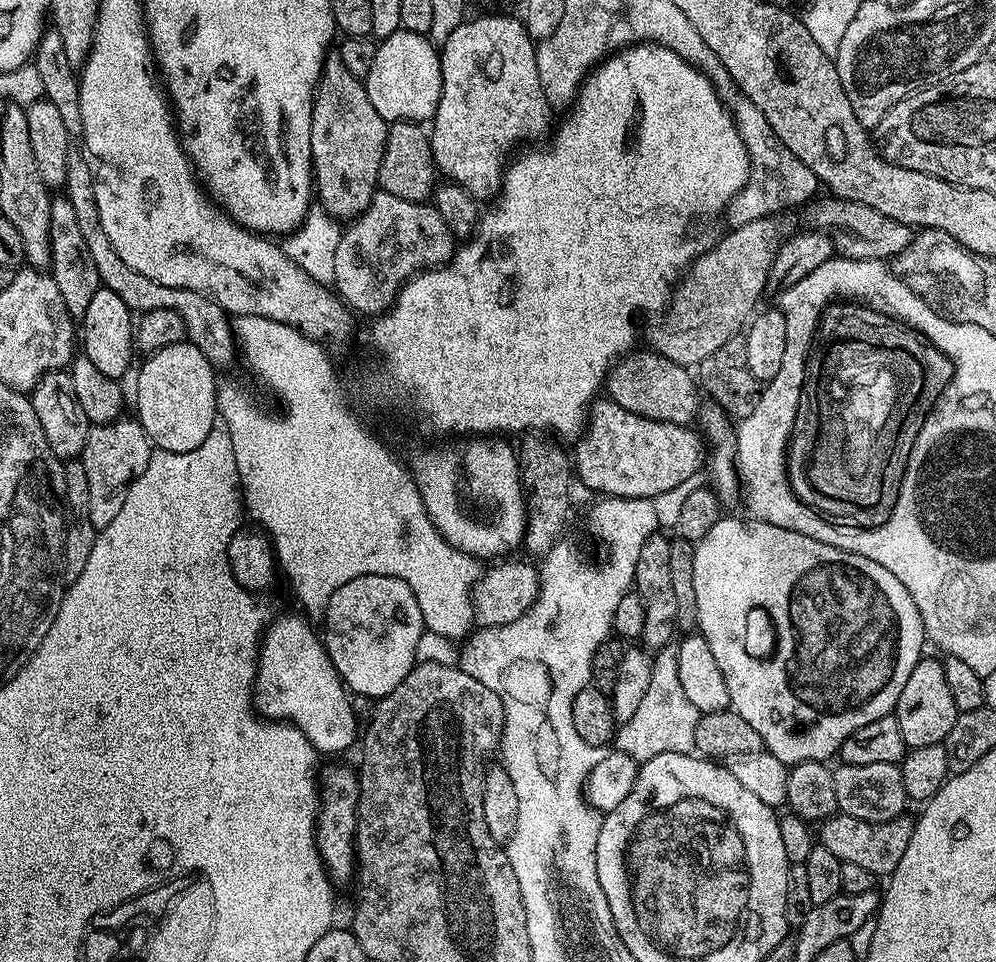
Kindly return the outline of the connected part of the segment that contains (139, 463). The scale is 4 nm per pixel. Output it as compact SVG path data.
M121 418L89 427L82 459L90 485L90 522L97 530L114 522L118 510L122 510L122 502L126 502L128 488L142 470L146 470L146 462L150 462L153 451L152 441L135 418Z

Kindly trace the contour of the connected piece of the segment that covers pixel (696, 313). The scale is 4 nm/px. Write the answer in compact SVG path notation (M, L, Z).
M784 215L758 218L754 222L746 222L746 226L741 228L725 231L709 252L702 254L688 267L663 313L664 321L657 328L649 330L647 347L659 356L670 358L670 362L699 366L706 358L710 358L710 354L714 354L714 350L718 350L718 346L723 346L725 342L730 342L730 338L741 335L742 329L757 311L756 303L759 302L760 295L768 288L768 275L774 258L780 252L780 245L793 235L792 220Z

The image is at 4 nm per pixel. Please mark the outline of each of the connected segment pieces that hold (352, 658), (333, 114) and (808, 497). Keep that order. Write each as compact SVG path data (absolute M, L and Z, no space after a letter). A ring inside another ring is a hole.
M359 576L346 586L338 586L330 598L322 617L322 639L330 654L330 662L338 670L341 680L349 693L379 698L390 694L406 674L410 674L413 664L417 663L415 651L419 636L426 631L422 611L410 586L393 576Z
M329 51L312 96L312 117L310 118L310 154L314 196L319 207L340 222L351 222L370 206L372 196L378 190L379 167L382 166L383 151L386 150L389 123L385 121L367 97L361 77L350 74L342 63L339 51Z
M833 302L824 309L822 323L816 329L812 351L808 354L808 362L804 373L804 394L800 402L800 413L796 416L796 424L792 427L792 438L788 441L788 481L792 489L796 491L796 497L803 504L810 505L817 512L828 518L835 518L840 522L847 522L858 528L877 528L882 526L890 518L890 514L896 505L896 499L902 486L902 478L906 474L906 466L910 458L910 450L914 450L914 442L926 422L926 418L932 412L932 407L938 402L938 398L946 390L948 383L952 381L952 363L942 350L938 350L928 340L921 338L913 329L909 328L902 332L900 325L896 328L888 328L882 324L874 324L872 320L884 320L888 317L885 312L878 312L875 308L865 306L860 302ZM844 338L856 338L864 340L866 348L828 348L834 340Z

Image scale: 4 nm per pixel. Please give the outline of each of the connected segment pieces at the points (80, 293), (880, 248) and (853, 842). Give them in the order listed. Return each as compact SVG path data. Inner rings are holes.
M56 194L50 200L50 275L54 278L54 286L62 293L62 302L66 302L66 310L72 315L73 321L83 321L86 310L93 300L94 294L102 287L98 278L98 269L94 267L94 258L90 258L90 250L86 247L86 238L78 227L78 217L74 215L74 206L70 206L67 196Z
M827 198L821 204L813 203L808 212L809 225L826 233L832 240L832 247L846 260L882 260L891 261L906 246L910 246L914 229L908 224L894 222L894 218L886 218L886 214L878 214L878 210L870 206L862 206L862 202Z
M837 814L823 821L818 828L818 840L826 850L830 850L842 864L854 862L858 866L873 872L876 877L887 877L898 866L902 853L910 842L910 834L914 834L914 820L911 815L905 814L894 818L890 822L871 824L853 816Z

